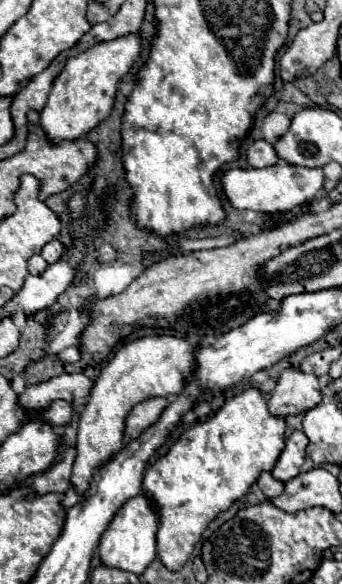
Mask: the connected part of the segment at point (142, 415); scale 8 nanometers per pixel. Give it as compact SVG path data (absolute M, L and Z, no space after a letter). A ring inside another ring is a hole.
M156 397L156 399L146 399L144 403L138 403L138 405L130 411L130 415L126 417L124 443L128 445L130 441L138 439L150 425L154 425L154 423L160 419L160 415L162 415L162 411L166 409L166 405L168 405L168 401L166 401L166 399L160 399L160 397Z

